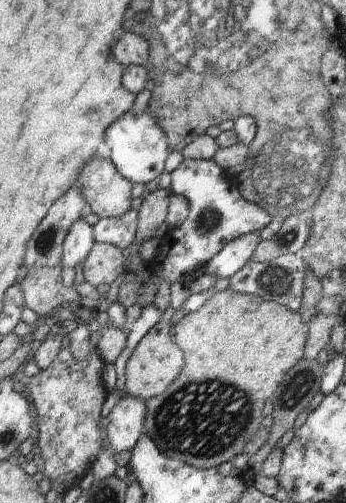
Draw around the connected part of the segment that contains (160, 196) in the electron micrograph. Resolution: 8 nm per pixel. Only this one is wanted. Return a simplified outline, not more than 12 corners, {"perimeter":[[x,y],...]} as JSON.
{"perimeter":[[156,190],[138,211],[137,245],[166,221],[171,190]]}

